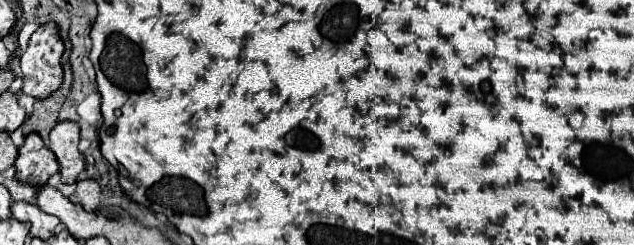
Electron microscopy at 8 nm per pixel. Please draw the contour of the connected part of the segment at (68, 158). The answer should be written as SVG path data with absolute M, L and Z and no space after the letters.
M71 120L57 122L51 130L51 144L49 148L55 152L59 160L59 174L61 182L75 184L79 172L85 170L83 154L79 152L79 124Z

